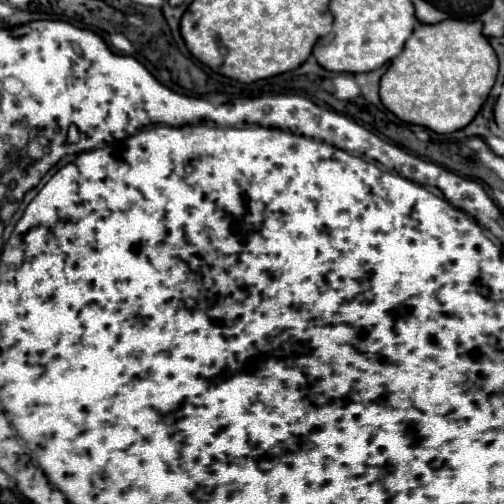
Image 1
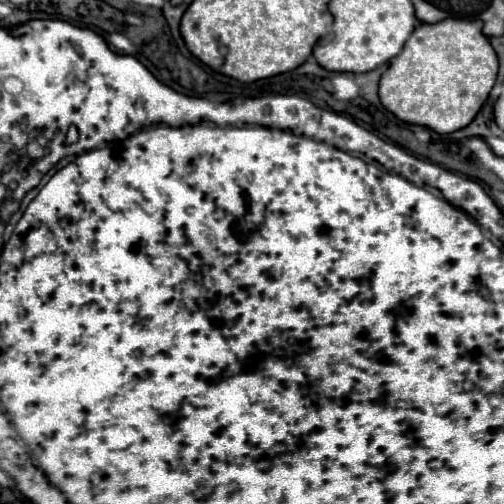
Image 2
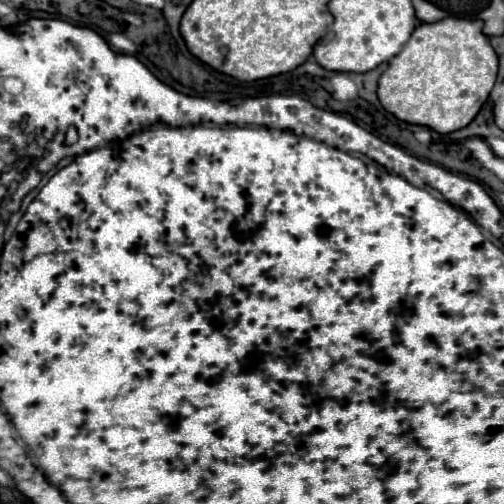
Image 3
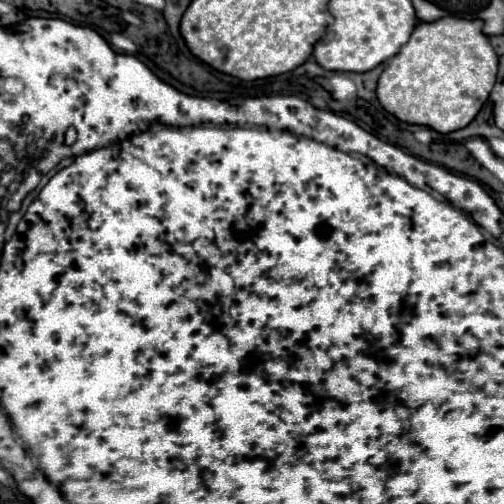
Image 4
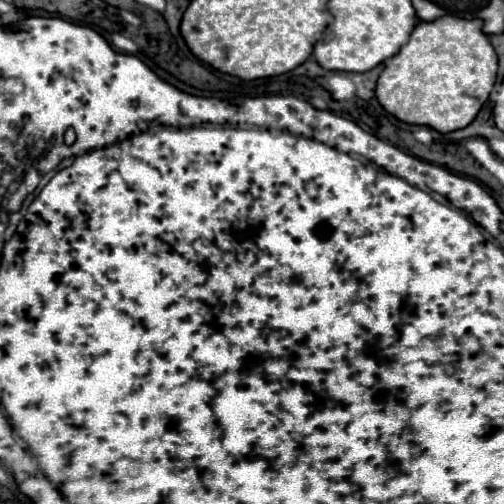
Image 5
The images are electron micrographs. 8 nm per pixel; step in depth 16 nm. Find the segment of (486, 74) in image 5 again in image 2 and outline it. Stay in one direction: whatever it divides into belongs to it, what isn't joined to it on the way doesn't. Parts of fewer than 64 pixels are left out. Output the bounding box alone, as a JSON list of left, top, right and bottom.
[378,20,498,134]

